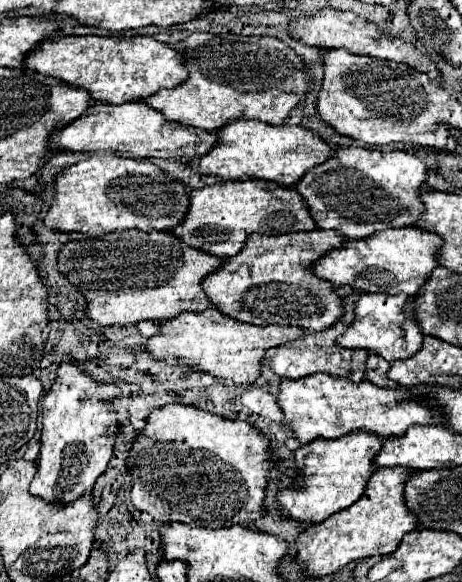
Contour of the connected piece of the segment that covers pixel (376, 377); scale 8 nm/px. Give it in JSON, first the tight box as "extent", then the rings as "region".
{"extent":[367,354,389,384],"region":[[[371,354],[367,360],[367,380],[373,384],[385,384],[387,382],[387,376],[385,376],[387,368],[389,368],[387,360]]]}

